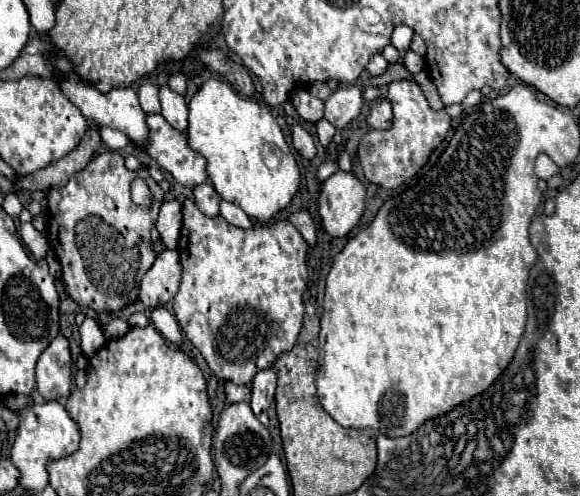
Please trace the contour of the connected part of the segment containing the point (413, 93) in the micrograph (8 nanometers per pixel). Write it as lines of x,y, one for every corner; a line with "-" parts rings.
413,80
391,82
387,100
393,106
393,126
389,130
369,130
361,138
357,156
369,182
385,190
393,190
413,178
427,164
431,152
445,140
451,126
451,116
447,112
431,110
421,86

